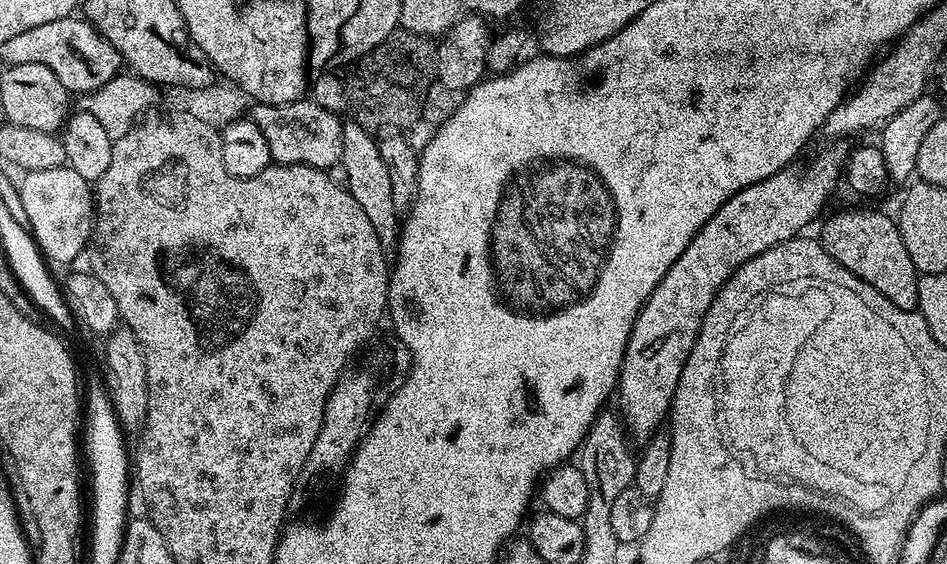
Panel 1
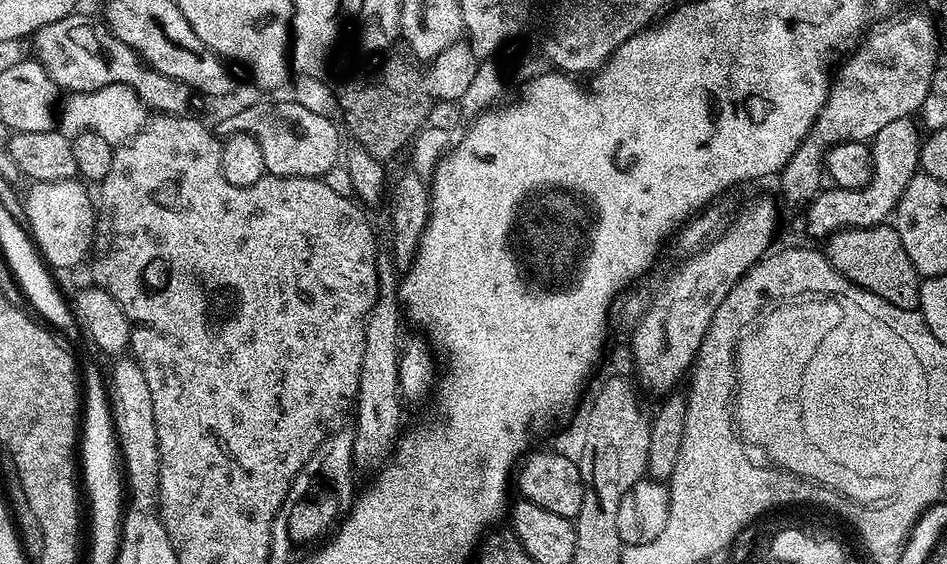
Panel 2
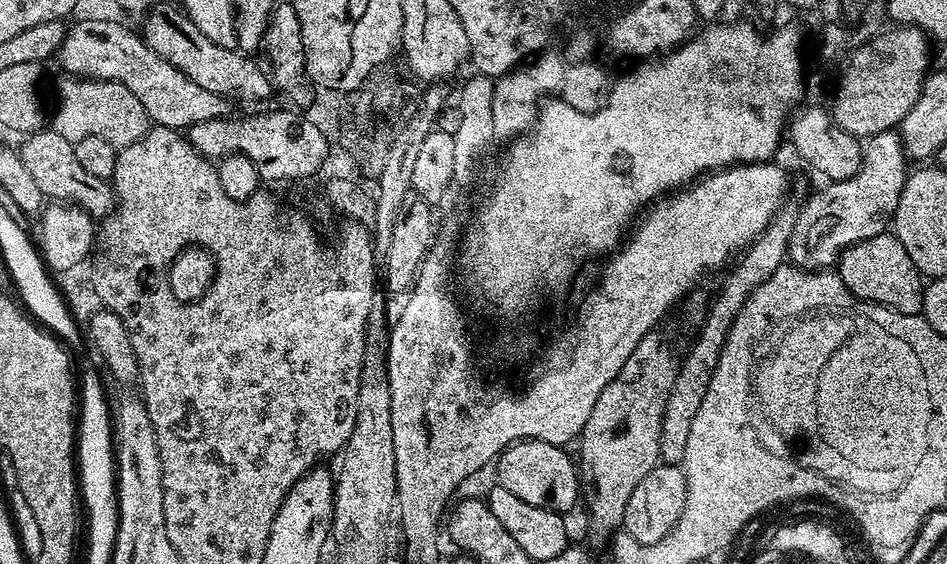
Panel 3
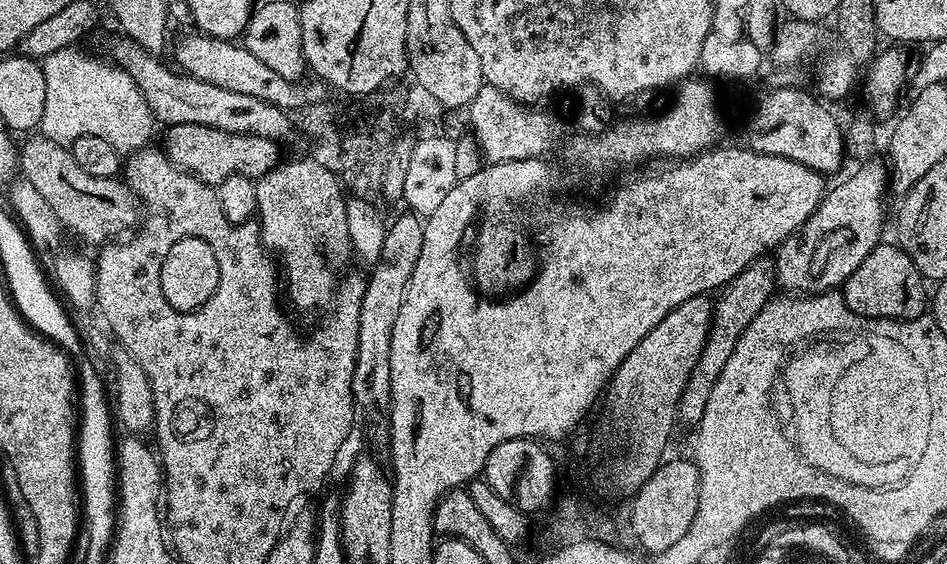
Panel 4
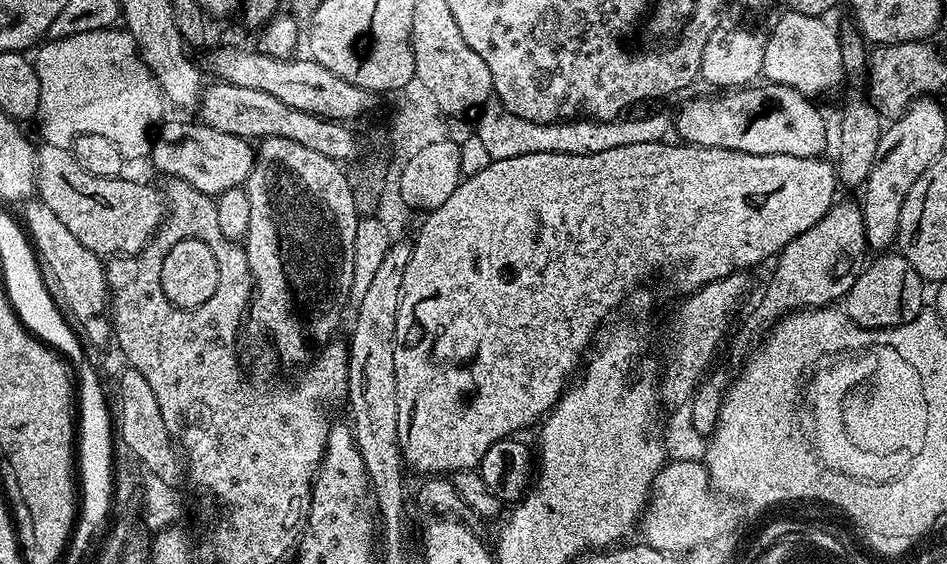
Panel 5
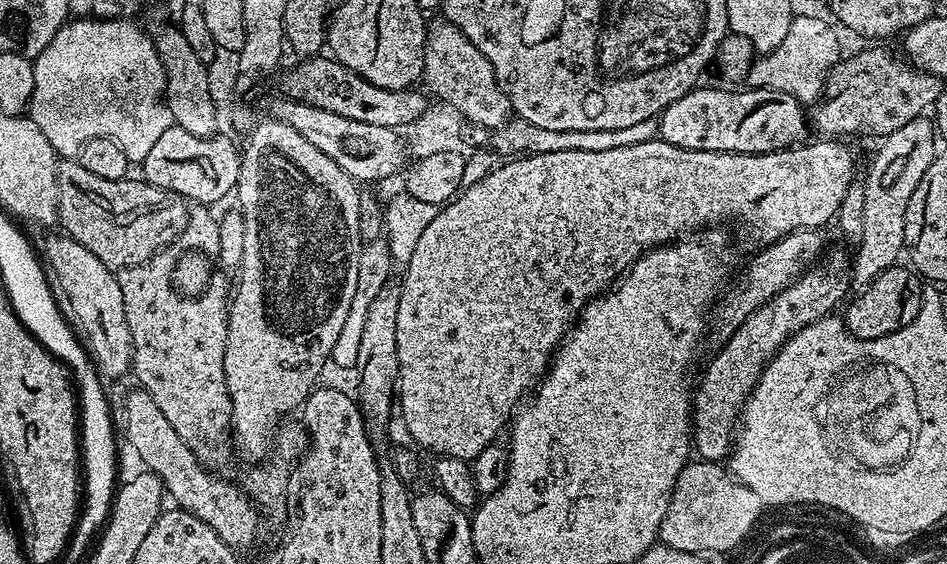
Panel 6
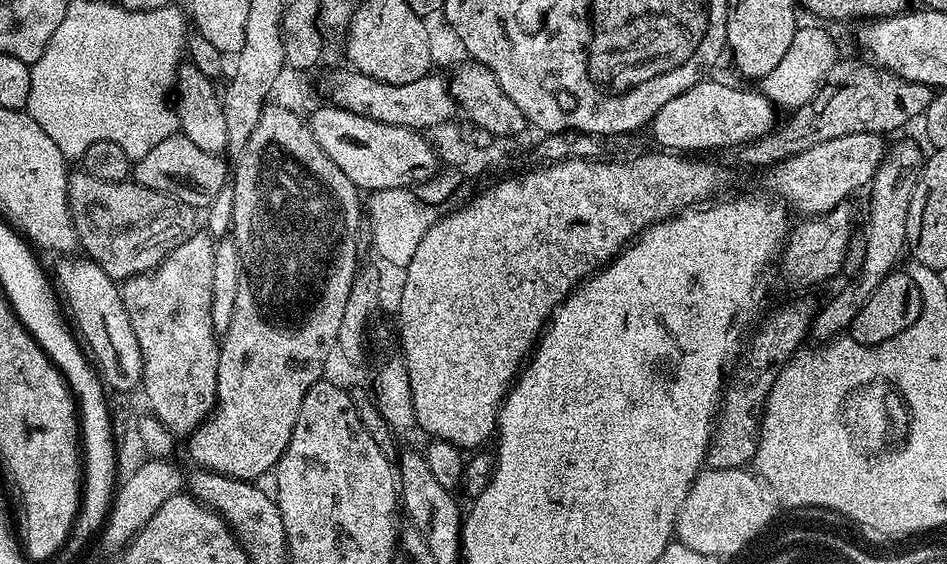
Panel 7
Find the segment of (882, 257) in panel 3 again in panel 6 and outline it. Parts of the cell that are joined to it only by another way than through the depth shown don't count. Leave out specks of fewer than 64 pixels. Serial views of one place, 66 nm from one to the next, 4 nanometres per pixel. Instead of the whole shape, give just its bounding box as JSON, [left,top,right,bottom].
[842,266,924,339]

